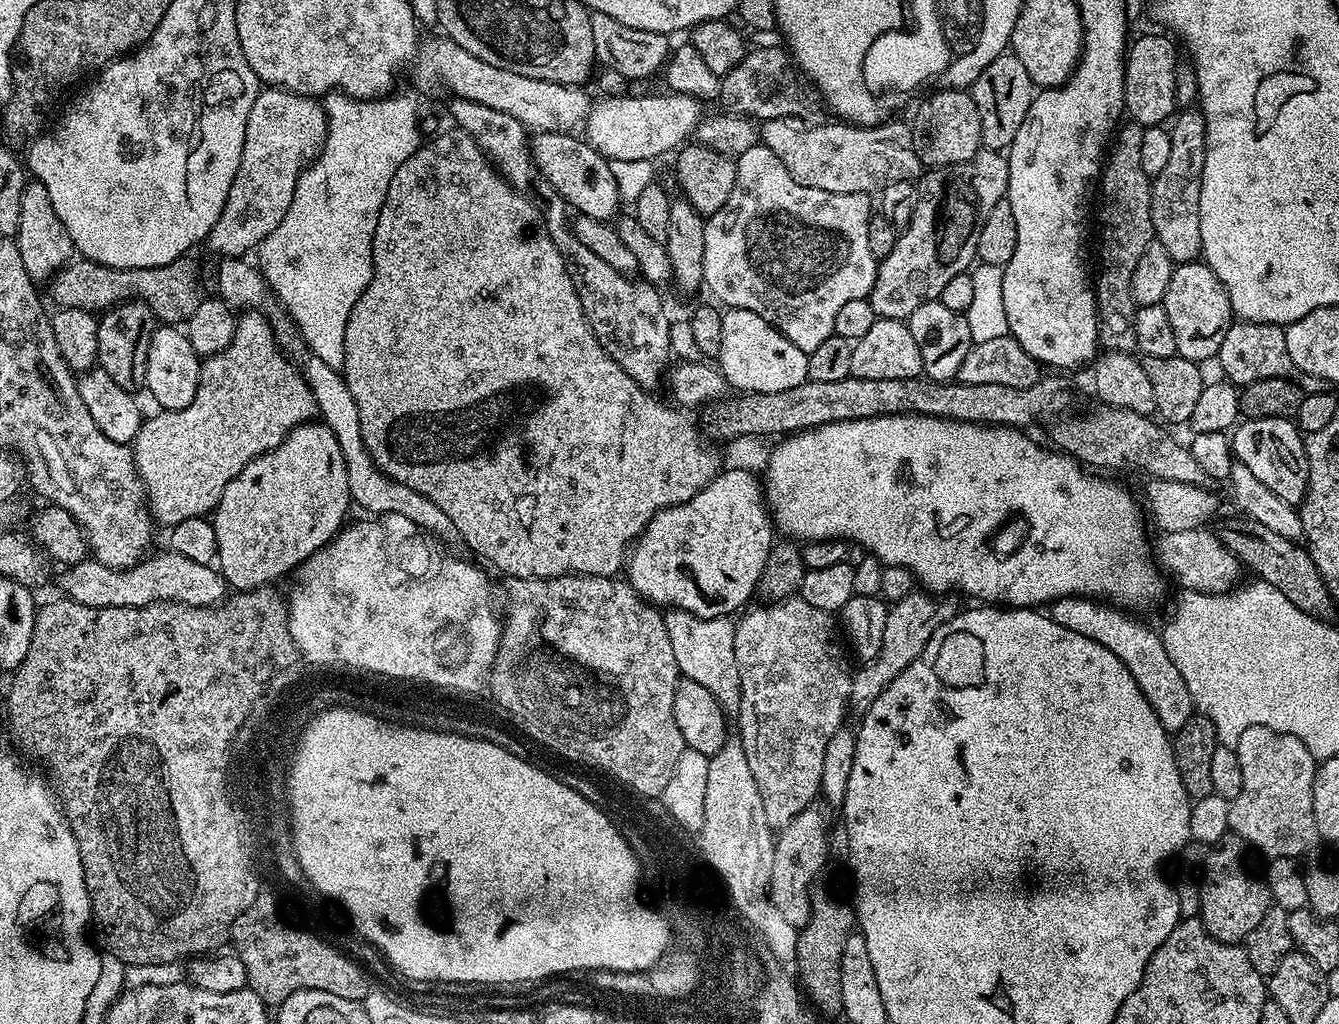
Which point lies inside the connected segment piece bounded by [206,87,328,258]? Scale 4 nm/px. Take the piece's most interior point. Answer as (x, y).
(283, 127)

